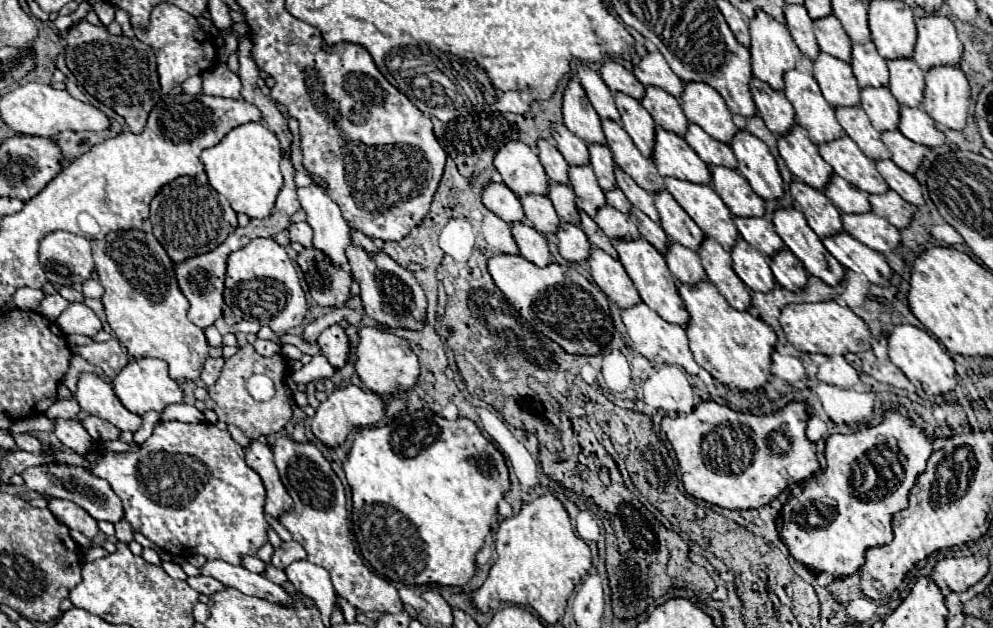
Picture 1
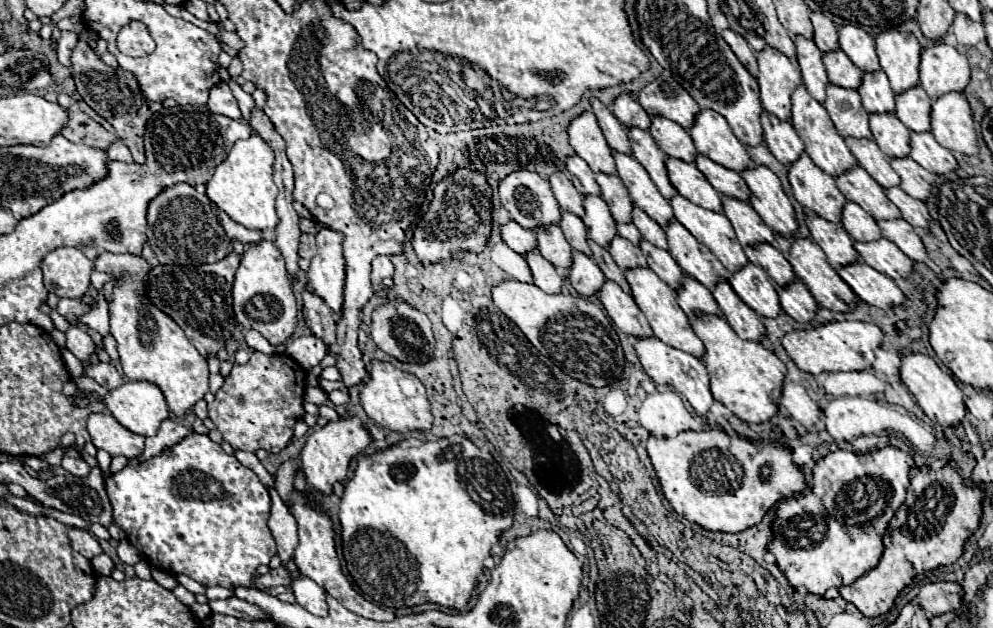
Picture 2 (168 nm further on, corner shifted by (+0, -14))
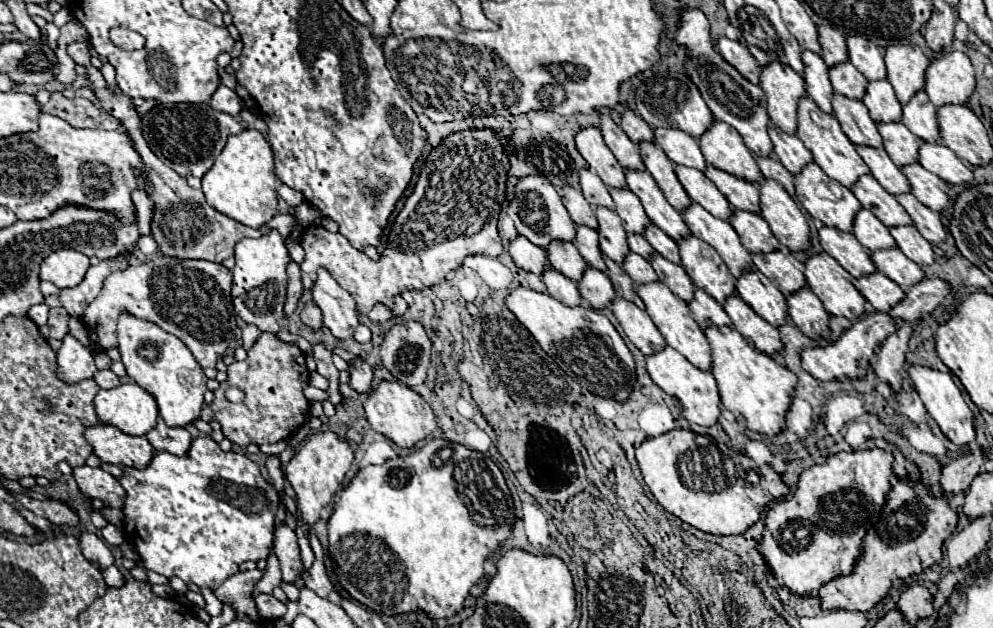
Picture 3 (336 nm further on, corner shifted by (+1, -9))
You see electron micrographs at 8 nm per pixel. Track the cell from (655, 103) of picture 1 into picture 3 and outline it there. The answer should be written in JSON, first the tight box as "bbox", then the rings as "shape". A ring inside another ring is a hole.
{"bbox":[653,128,707,170],"shape":[[[655,128],[653,142],[661,146],[663,152],[669,156],[669,160],[673,160],[675,164],[691,166],[697,170],[705,170],[707,166],[699,150],[699,140],[679,128]]]}

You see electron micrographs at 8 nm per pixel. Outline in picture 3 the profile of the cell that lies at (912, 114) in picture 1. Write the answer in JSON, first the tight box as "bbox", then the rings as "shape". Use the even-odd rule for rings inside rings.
{"bbox":[919,140,973,184],"shape":[[[921,140],[919,164],[949,184],[967,184],[973,180],[971,168],[967,168],[955,156],[955,152],[951,152],[945,144],[939,142]]]}

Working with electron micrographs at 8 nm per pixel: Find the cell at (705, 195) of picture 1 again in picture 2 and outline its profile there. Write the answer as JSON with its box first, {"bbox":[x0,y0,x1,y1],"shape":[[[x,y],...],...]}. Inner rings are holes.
{"bbox":[670,195,748,273],"shape":[[[676,195],[670,205],[674,209],[676,219],[702,245],[706,245],[730,273],[742,269],[748,263],[748,257],[744,255],[744,249],[738,243],[736,233],[724,213],[714,213],[704,207],[698,207],[682,195]]]}

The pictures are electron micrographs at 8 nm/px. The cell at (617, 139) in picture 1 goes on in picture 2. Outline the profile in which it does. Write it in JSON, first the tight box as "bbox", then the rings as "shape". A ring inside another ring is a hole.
{"bbox":[612,151,674,229],"shape":[[[612,151],[612,155],[616,159],[618,177],[628,187],[636,207],[640,207],[650,219],[654,219],[662,229],[666,229],[670,221],[674,221],[674,213],[670,203],[658,193],[646,169],[630,155],[616,153],[616,151]]]}

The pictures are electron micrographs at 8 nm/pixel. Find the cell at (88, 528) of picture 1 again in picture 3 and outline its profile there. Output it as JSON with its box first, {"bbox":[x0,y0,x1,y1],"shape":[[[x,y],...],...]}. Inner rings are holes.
{"bbox":[79,532,113,568],"shape":[[[81,532],[79,536],[79,544],[83,550],[83,556],[97,568],[107,568],[113,564],[113,556],[109,552],[109,548],[103,544],[103,540],[99,540],[93,532]]]}

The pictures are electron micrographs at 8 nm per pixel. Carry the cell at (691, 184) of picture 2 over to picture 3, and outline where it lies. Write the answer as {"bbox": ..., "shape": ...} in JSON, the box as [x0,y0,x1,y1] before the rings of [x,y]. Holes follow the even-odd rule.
{"bbox":[675,164,733,220],"shape":[[[675,164],[675,174],[693,202],[701,204],[707,212],[711,212],[717,218],[723,218],[723,220],[731,218],[733,210],[727,198],[717,190],[717,186],[701,170]]]}

